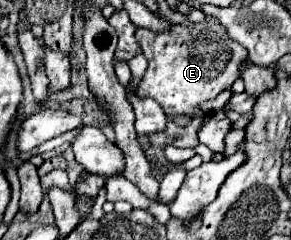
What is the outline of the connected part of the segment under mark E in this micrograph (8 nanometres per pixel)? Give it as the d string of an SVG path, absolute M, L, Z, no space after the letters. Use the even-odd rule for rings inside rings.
M207 17L205 23L173 25L169 33L153 33L149 29L137 29L135 39L141 45L141 53L149 61L143 81L135 95L139 99L155 99L167 115L167 127L157 133L145 135L151 145L165 147L195 147L197 131L211 119L211 113L199 105L215 99L223 89L231 87L239 77L239 63L245 59L245 49L235 41L229 41L223 25L215 17ZM175 117L189 117L189 123L177 125Z

